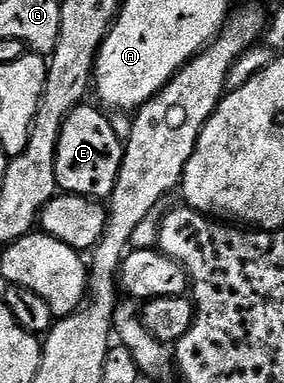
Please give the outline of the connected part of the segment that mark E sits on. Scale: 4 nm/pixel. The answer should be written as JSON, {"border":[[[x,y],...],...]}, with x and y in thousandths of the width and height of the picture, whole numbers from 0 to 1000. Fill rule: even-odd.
{"border":[[[317,274],[271,277],[225,313],[197,386],[197,470],[208,499],[373,522],[408,491],[437,371],[398,342],[384,305],[342,274]]]}

